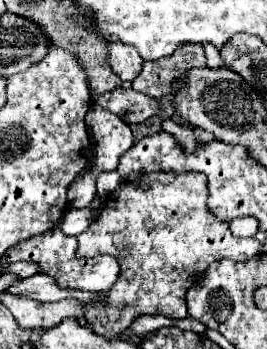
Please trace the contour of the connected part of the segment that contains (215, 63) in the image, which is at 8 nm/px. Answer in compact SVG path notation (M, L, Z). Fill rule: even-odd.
M200 44L206 52L206 66L208 68L222 68L222 58L218 54L218 48L214 48L212 44Z

